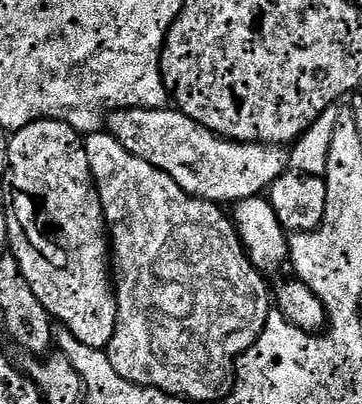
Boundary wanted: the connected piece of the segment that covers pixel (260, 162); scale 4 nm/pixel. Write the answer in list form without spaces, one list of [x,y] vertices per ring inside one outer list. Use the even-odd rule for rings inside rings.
[[[178,108],[161,110],[113,110],[106,123],[106,129],[125,149],[141,160],[157,167],[162,174],[168,174],[186,194],[203,198],[216,204],[234,204],[246,198],[258,198],[270,191],[282,174],[288,169],[289,154],[281,146],[261,146],[257,142],[233,142],[205,128],[197,120],[184,114]]]

